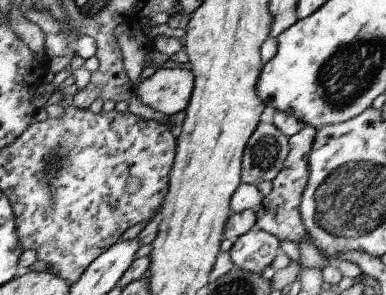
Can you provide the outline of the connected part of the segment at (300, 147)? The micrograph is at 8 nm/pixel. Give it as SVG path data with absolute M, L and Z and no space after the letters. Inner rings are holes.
M305 126L298 133L289 137L289 152L283 163L282 171L272 180L272 191L263 197L263 201L258 206L254 207L256 221L253 228L255 230L267 231L275 235L279 241L288 239L299 243L302 240L310 240L299 212L299 205L309 174L307 157L315 140L315 133L316 130L312 126Z

